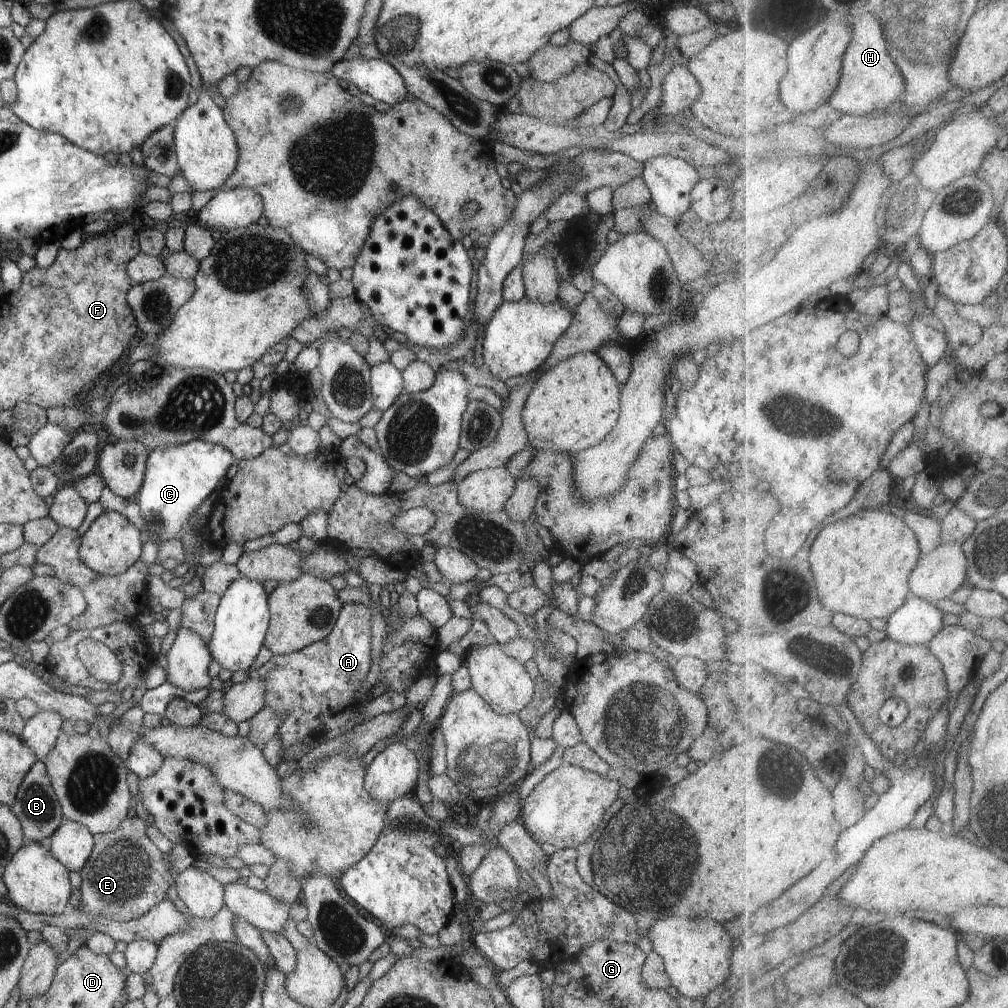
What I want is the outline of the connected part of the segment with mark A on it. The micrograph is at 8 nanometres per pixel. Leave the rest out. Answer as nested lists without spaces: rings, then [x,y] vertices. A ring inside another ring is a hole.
[[[360,602],[344,603],[328,636],[305,646],[302,650],[285,655],[273,655],[268,662],[248,674],[248,678],[265,683],[266,696],[263,708],[268,707],[274,714],[283,718],[282,724],[277,728],[282,749],[298,746],[303,747],[306,753],[310,752],[324,741],[351,733],[355,726],[365,721],[362,707],[368,703],[368,694],[363,693],[363,682],[370,673],[370,664],[373,661],[370,656],[372,615],[371,608]]]

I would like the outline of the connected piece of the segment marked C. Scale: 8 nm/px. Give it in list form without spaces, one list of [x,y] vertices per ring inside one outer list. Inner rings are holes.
[[[202,439],[149,451],[143,481],[134,496],[144,522],[144,541],[151,540],[160,546],[176,538],[200,504],[210,494],[219,491],[228,468],[237,462],[237,458],[225,446],[213,445]]]

